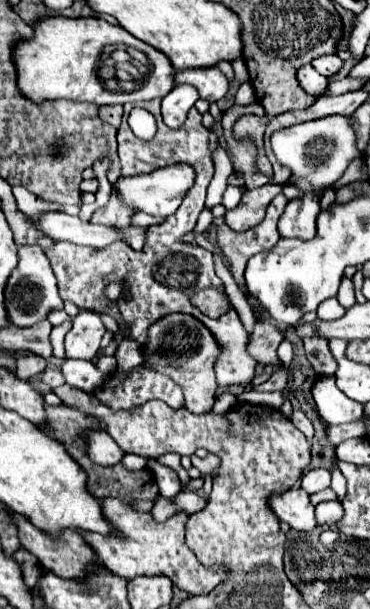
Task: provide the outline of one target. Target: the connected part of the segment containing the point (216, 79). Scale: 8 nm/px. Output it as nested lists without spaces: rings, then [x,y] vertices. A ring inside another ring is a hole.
[[[215,67],[215,69],[185,69],[175,73],[175,83],[189,83],[199,91],[201,99],[207,101],[219,101],[225,97],[229,81],[227,77]]]

